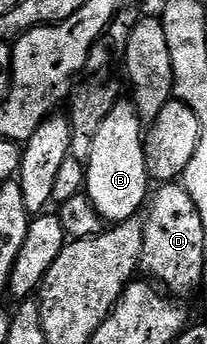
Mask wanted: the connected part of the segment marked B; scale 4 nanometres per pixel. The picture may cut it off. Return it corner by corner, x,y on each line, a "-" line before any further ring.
119,100
113,107
113,111
109,111
105,123
101,123
97,131
97,139
93,139
93,155
86,161
85,168
87,198
101,214
104,222
130,221
138,214
135,212
139,208
140,210
144,208
149,197
145,125
140,121
139,113
130,100

